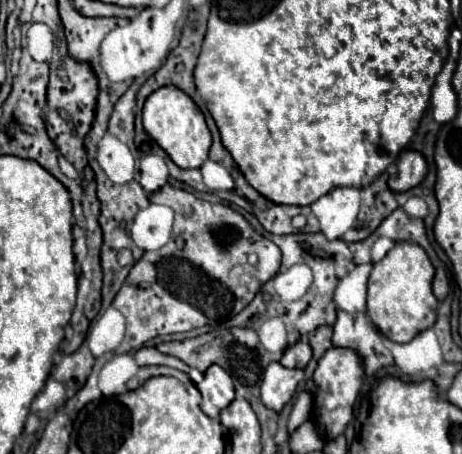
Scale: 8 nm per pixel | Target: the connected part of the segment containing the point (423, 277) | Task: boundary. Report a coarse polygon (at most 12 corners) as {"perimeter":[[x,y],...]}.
{"perimeter":[[398,242],[374,264],[368,318],[394,342],[434,326],[434,266]]}

